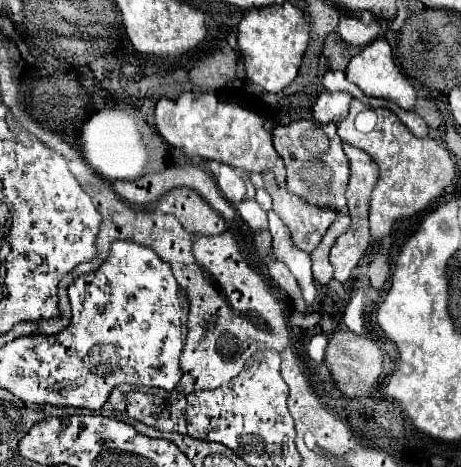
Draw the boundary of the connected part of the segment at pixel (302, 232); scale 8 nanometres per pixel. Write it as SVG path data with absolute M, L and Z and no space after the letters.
M266 171L262 177L266 191L274 199L272 209L288 225L296 247L304 249L306 253L316 249L316 245L320 243L320 239L324 237L326 229L330 227L330 223L336 219L338 213L330 207L312 205L306 199L290 193L286 187L276 185L272 171Z

